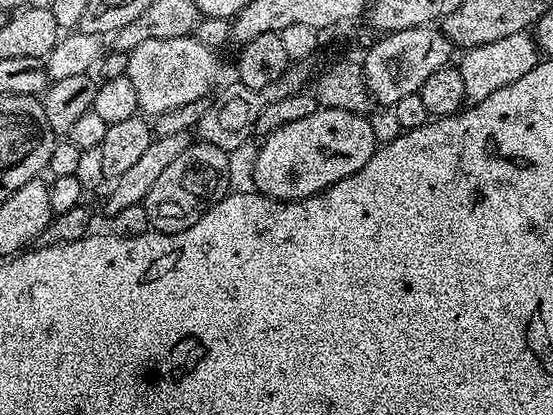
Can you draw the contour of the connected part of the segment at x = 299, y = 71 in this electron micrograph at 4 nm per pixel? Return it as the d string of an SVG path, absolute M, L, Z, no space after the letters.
M304 62L289 63L288 68L281 73L276 81L270 82L269 85L261 89L248 89L239 82L232 82L229 88L222 89L223 87L221 87L211 97L206 114L202 114L202 118L196 124L194 129L195 135L198 134L197 137L201 141L212 143L214 146L225 150L242 147L247 142L252 128L254 132L260 115L264 113L265 108L269 104L278 102L282 98L290 98L296 93L303 93L305 91L306 85L309 83L307 66L308 64Z

